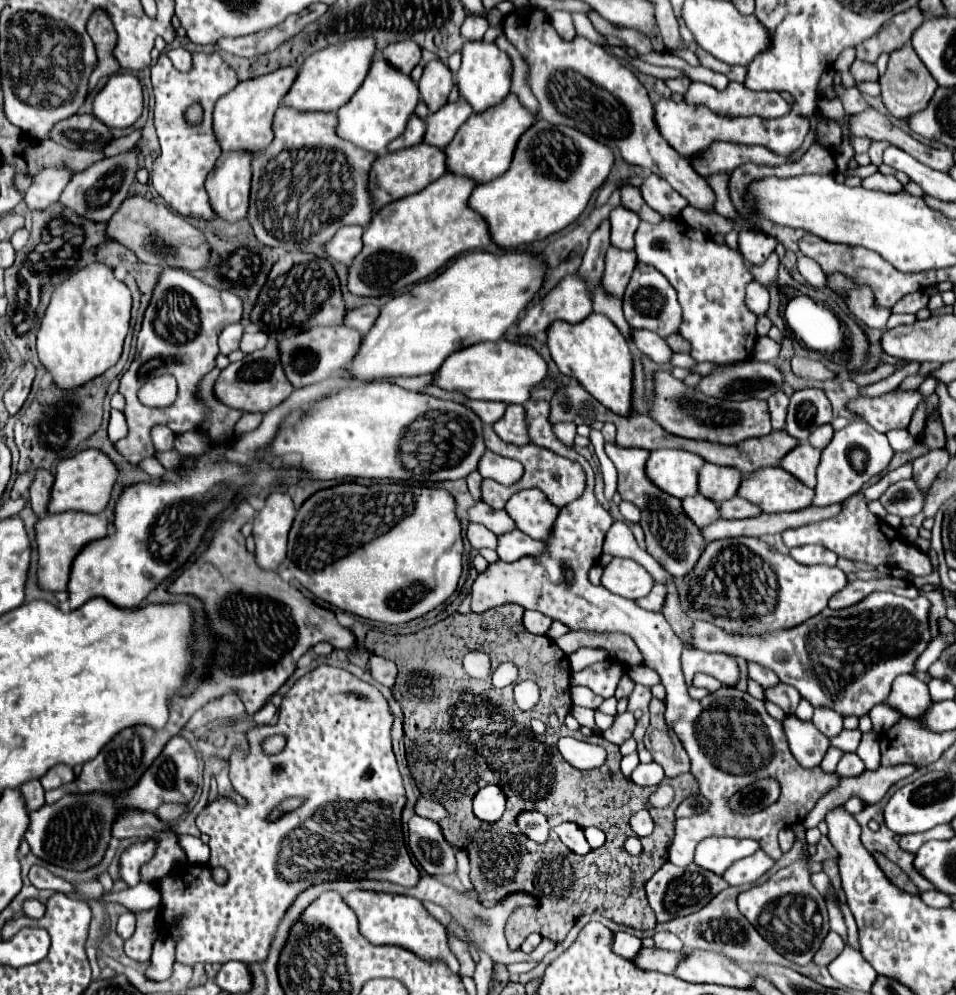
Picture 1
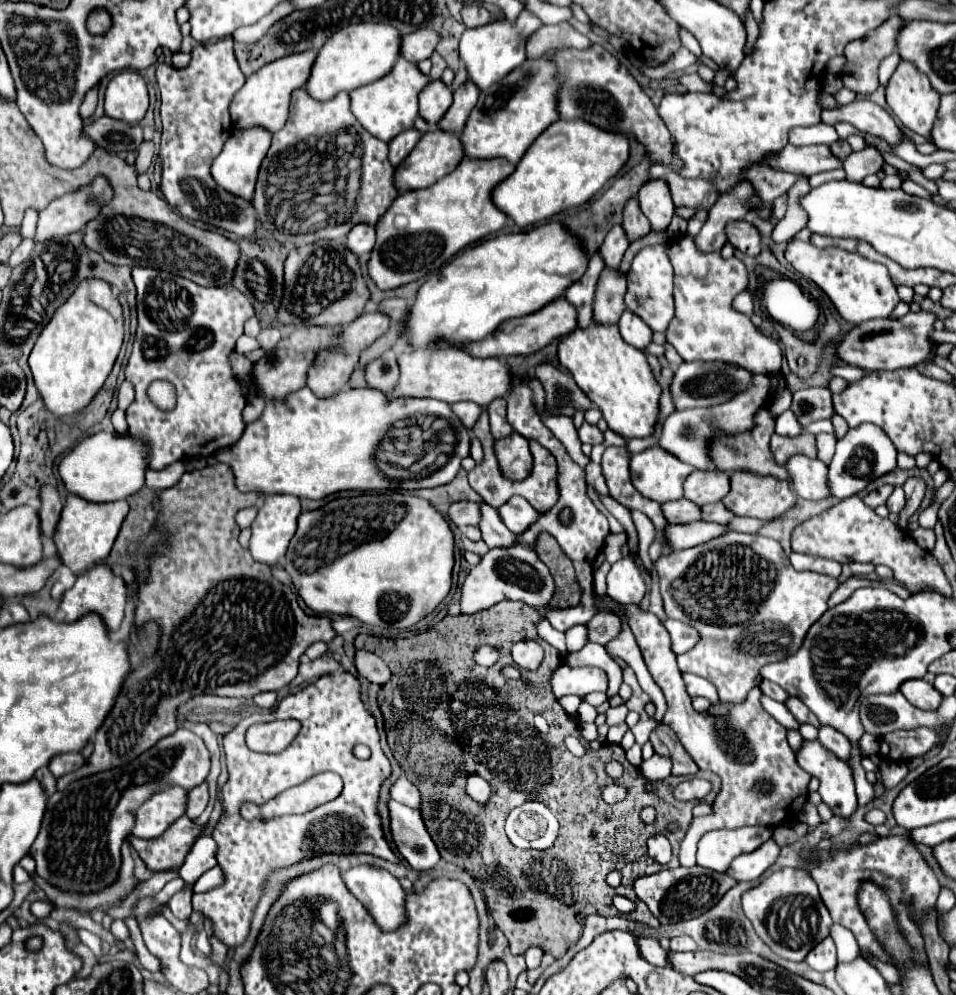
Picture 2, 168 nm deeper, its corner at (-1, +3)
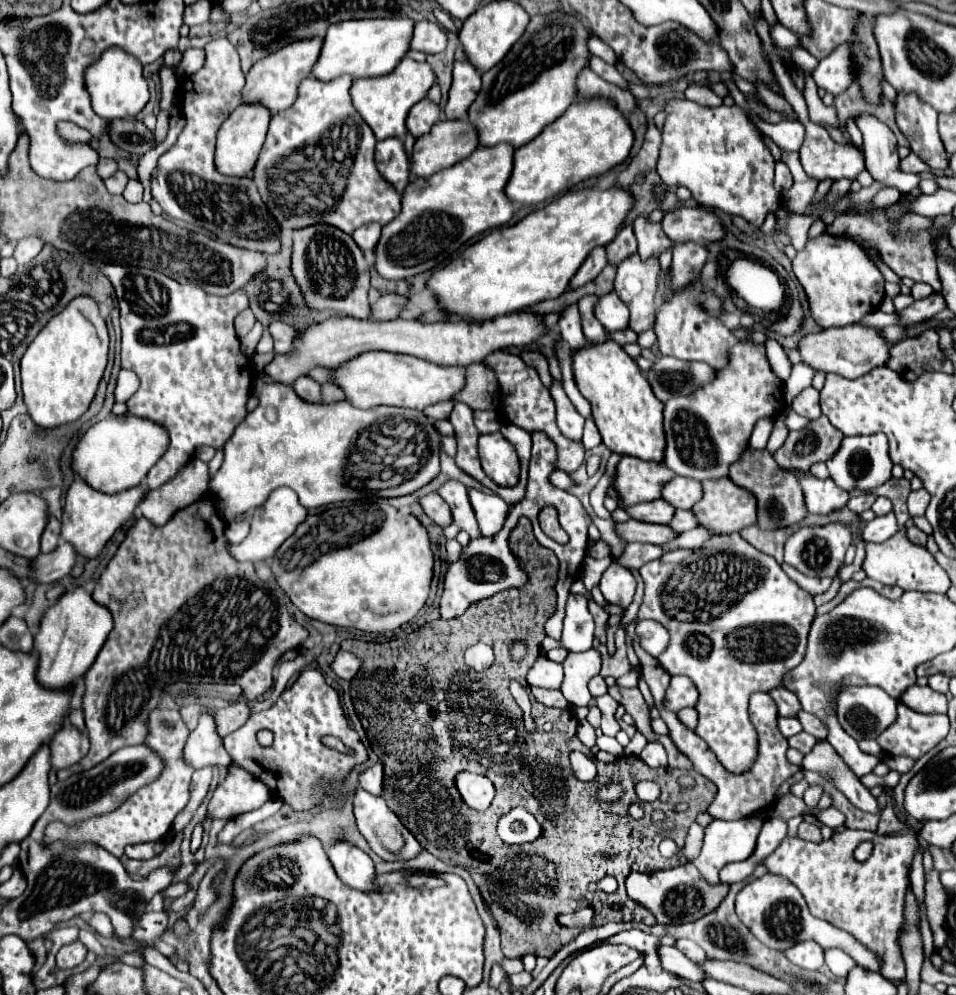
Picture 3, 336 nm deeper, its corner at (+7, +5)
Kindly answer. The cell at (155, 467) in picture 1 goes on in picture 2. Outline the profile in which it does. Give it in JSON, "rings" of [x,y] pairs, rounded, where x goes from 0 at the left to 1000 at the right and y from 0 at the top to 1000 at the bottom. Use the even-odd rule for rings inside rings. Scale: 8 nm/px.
{"rings":[[[190,463],[178,467],[176,471],[169,471],[169,473],[159,473],[157,471],[153,475],[153,489],[155,491],[176,491],[176,489],[184,487],[195,473],[199,473],[199,471]]]}

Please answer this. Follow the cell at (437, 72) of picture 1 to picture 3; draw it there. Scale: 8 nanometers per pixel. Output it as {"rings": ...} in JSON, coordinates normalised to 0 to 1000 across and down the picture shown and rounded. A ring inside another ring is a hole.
{"rings":[[[441,99],[441,104],[435,104],[429,110],[425,128],[433,138],[439,138],[439,136],[448,134],[458,120],[460,120],[460,106],[450,99]]]}

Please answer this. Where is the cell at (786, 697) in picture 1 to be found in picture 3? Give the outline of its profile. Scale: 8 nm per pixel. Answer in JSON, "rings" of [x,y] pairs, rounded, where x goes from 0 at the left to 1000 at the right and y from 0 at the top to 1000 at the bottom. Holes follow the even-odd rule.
{"rings":[[[837,715],[833,721],[839,727],[841,735],[845,735],[847,739],[851,739],[854,743],[864,743],[864,731],[860,731],[860,725],[856,725],[851,719],[847,719],[843,715]]]}

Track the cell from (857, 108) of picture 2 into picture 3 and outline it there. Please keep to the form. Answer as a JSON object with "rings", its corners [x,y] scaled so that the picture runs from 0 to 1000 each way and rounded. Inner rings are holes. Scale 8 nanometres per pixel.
{"rings":[[[900,114],[895,118],[895,126],[904,138],[902,154],[906,160],[906,170],[916,182],[923,182],[927,188],[937,188],[950,196],[962,184],[962,178],[939,172],[941,158],[937,136],[927,124],[910,114]]]}

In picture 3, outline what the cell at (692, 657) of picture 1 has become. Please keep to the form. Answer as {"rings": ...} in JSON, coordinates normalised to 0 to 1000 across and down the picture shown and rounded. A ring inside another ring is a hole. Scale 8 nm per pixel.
{"rings":[[[764,536],[764,538],[745,538],[734,550],[730,552],[699,552],[695,554],[695,558],[686,564],[680,564],[676,568],[669,570],[669,578],[674,582],[674,588],[676,588],[676,598],[674,598],[674,606],[667,614],[667,622],[684,622],[684,624],[690,624],[695,630],[701,632],[701,650],[697,650],[697,654],[688,660],[688,664],[692,666],[692,670],[701,676],[701,678],[720,678],[726,688],[730,690],[732,694],[732,703],[728,707],[728,713],[730,713],[730,731],[728,731],[728,737],[743,749],[743,753],[751,759],[751,763],[755,765],[755,769],[759,769],[762,775],[768,775],[768,777],[774,777],[774,775],[780,775],[785,771],[785,767],[789,765],[789,759],[791,759],[791,735],[782,723],[782,701],[789,696],[789,694],[805,694],[810,690],[816,690],[818,688],[818,678],[824,676],[828,670],[833,670],[839,660],[841,660],[841,654],[843,654],[843,640],[845,640],[845,632],[847,632],[847,626],[854,618],[854,608],[851,608],[851,600],[841,594],[835,586],[831,586],[816,570],[816,566],[793,554],[789,548],[785,548],[774,536]],[[707,620],[747,620],[743,624],[709,624]]]}

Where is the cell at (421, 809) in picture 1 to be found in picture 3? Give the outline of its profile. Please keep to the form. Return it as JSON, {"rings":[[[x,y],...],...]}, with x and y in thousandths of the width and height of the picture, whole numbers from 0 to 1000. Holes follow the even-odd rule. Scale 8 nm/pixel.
{"rings":[[[393,767],[389,773],[385,773],[377,779],[377,791],[389,799],[402,797],[402,771],[400,771],[400,767]]]}

